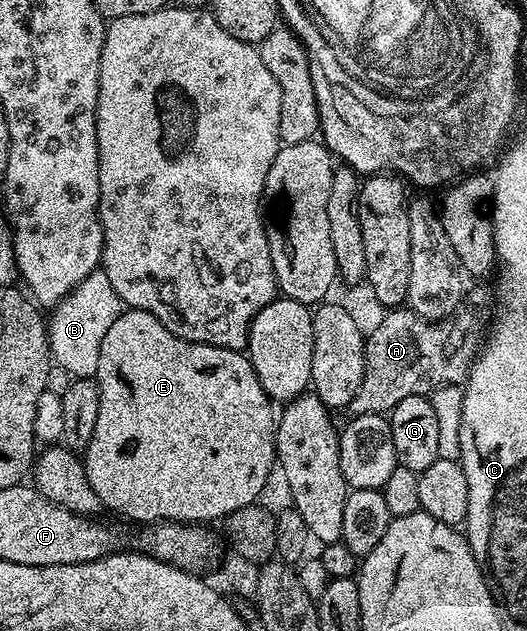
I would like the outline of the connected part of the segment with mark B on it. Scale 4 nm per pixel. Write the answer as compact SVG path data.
M101 271L88 274L65 299L53 306L51 313L54 314L49 314L48 332L53 364L71 373L71 378L93 378L100 363L100 343L104 343L105 333L123 312L120 295L116 295L108 275Z

